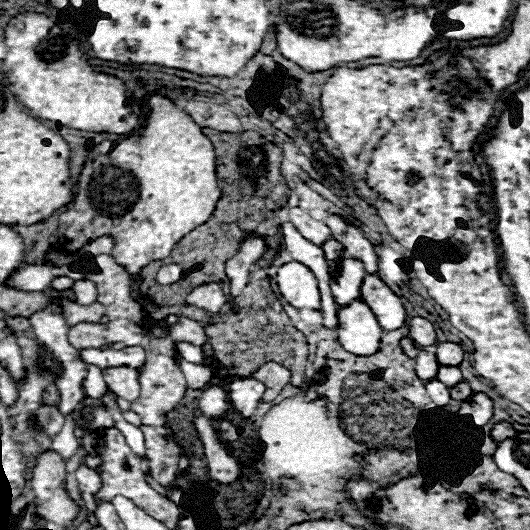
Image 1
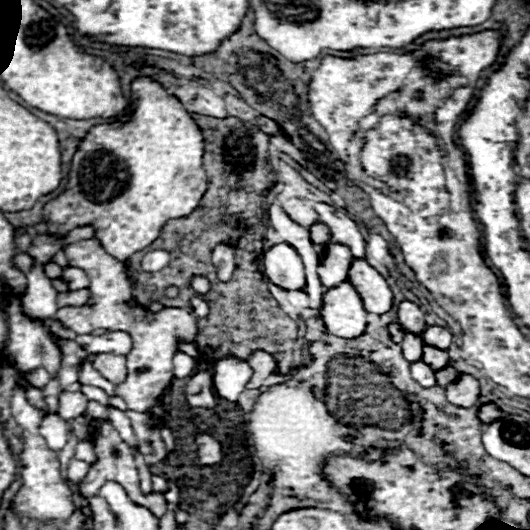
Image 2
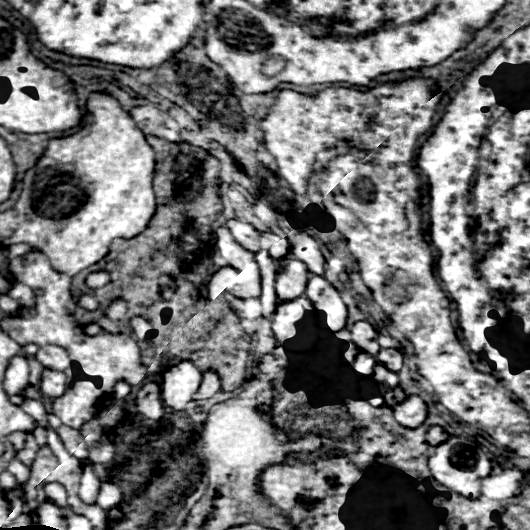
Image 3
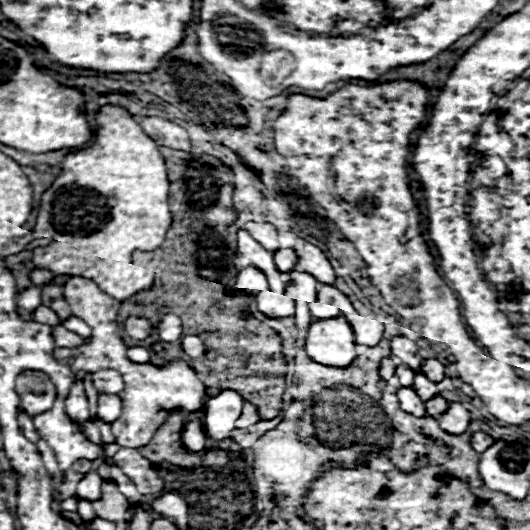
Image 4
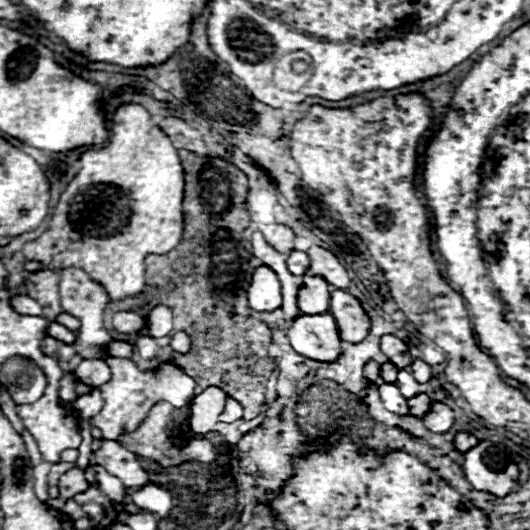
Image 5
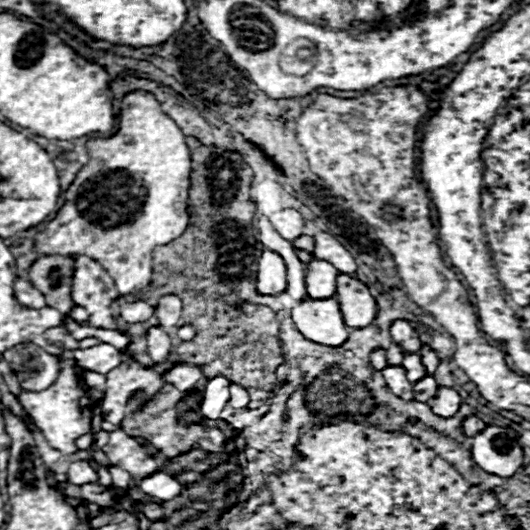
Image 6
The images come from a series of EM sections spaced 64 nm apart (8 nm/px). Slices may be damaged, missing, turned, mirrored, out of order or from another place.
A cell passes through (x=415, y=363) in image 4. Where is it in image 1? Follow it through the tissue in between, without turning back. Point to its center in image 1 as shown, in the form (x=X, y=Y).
(x=422, y=333)

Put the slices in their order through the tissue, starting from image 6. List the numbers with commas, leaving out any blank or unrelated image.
6, 5, 4, 3, 2, 1

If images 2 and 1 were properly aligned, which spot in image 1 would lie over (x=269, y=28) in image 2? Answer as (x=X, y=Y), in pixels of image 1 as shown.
(x=285, y=43)

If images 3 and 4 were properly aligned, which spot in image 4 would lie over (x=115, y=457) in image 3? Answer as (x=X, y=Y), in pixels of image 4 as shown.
(x=164, y=491)

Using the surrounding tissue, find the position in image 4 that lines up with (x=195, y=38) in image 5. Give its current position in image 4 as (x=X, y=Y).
(x=177, y=36)

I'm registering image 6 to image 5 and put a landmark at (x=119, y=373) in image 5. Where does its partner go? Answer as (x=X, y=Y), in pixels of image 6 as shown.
(x=126, y=361)

